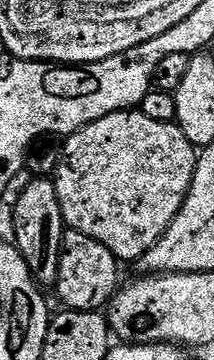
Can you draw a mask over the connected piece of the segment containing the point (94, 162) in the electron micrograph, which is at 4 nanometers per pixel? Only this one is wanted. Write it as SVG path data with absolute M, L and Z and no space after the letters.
M131 109L123 111L115 111L106 117L102 117L93 123L87 123L86 126L78 131L73 131L67 136L68 143L62 150L63 158L59 160L59 166L54 172L54 182L57 189L57 197L60 202L60 212L64 218L64 223L71 230L80 231L86 237L90 237L94 241L98 241L102 245L106 245L112 250L112 254L117 260L135 261L140 259L158 240L163 239L164 232L168 230L180 211L184 208L184 199L188 195L188 190L192 187L192 178L196 172L196 161L198 158L197 148L186 137L186 133L182 133L182 129L175 122L163 123L160 119L155 119L152 115L147 115L144 109Z

